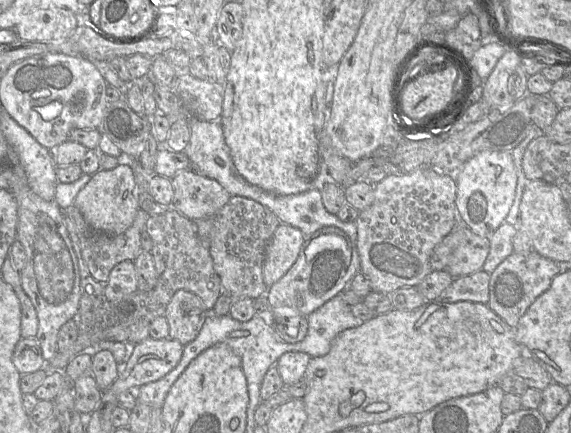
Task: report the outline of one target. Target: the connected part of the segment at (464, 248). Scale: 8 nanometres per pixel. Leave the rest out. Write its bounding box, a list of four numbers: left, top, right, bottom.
[444,221,490,278]

